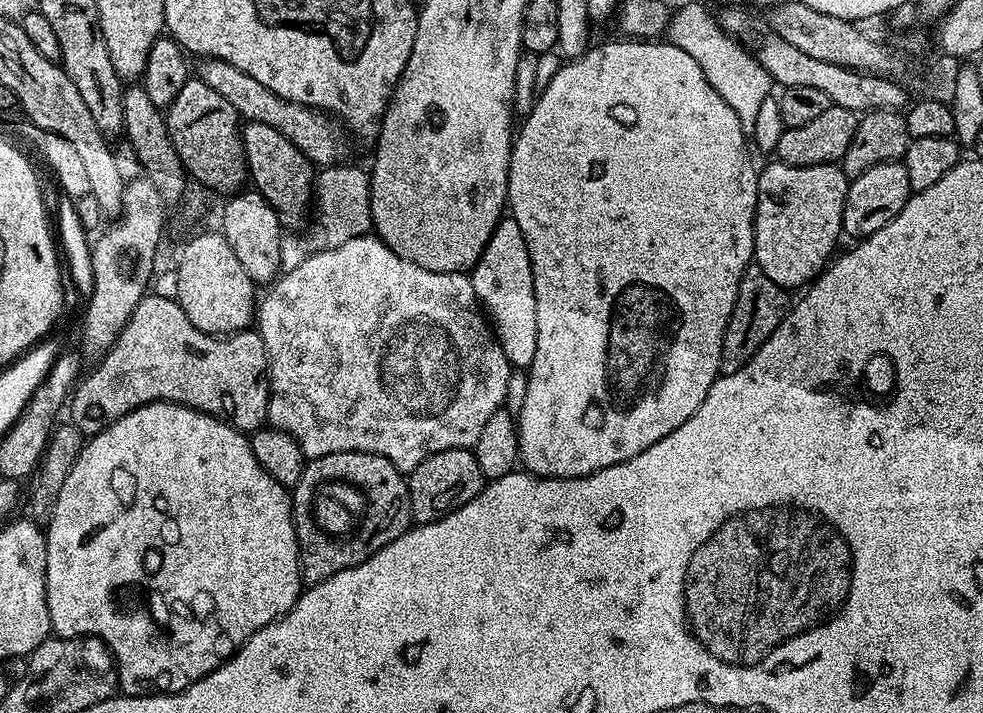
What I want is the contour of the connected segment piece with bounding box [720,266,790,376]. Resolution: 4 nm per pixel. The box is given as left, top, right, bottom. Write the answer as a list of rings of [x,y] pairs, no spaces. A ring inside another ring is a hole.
[[[749,266],[742,274],[742,282],[738,286],[738,298],[734,302],[734,310],[728,319],[728,325],[724,331],[724,341],[722,342],[722,354],[720,355],[720,375],[734,374],[746,362],[758,354],[758,350],[778,330],[778,326],[788,315],[790,307],[789,293],[778,286],[778,282],[773,282],[771,278],[766,278],[766,274],[761,268]]]

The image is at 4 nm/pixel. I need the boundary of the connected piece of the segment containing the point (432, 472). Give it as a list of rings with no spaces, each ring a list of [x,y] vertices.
[[[466,448],[442,450],[426,458],[410,473],[407,482],[408,501],[416,524],[429,524],[446,518],[446,514],[466,506],[466,502],[477,496],[486,483],[482,470],[478,470],[475,451]]]

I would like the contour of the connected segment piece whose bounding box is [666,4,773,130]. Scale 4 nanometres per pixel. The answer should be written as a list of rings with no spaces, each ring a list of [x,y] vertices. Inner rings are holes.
[[[684,4],[680,9],[676,8],[671,13],[666,36],[674,46],[686,50],[686,54],[690,54],[690,58],[694,58],[698,66],[702,66],[706,82],[710,82],[710,86],[714,86],[714,90],[718,90],[718,94],[722,94],[722,98],[730,102],[730,106],[738,114],[738,122],[742,127],[751,130],[763,100],[770,96],[768,84],[773,83],[773,78],[769,72],[755,62],[732,64],[732,48],[734,49],[732,37],[726,35],[719,19],[713,13],[711,16],[700,4]]]

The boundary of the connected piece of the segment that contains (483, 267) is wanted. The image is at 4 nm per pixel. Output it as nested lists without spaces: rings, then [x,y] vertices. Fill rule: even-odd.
[[[502,218],[498,226],[494,226],[494,234],[490,234],[490,242],[486,242],[486,250],[482,250],[470,275],[474,294],[486,313],[496,341],[502,346],[502,354],[506,354],[513,369],[526,370],[534,362],[534,349],[538,346],[538,306],[534,302],[534,274],[530,266],[530,254],[526,250],[526,238],[522,238],[522,230],[516,220]]]

